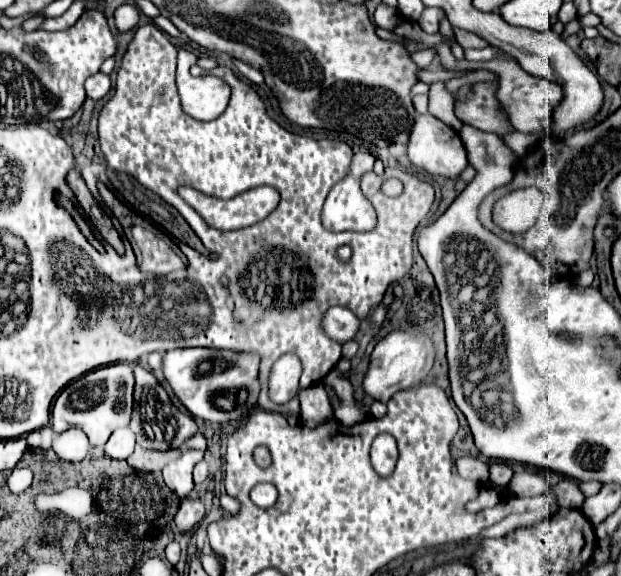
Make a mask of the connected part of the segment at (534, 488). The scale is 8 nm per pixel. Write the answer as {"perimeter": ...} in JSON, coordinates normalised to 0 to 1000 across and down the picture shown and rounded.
{"perimeter":[[[844,809],[828,819],[818,847],[834,861],[866,861],[866,858],[884,854],[890,842],[882,840],[866,819]]]}

